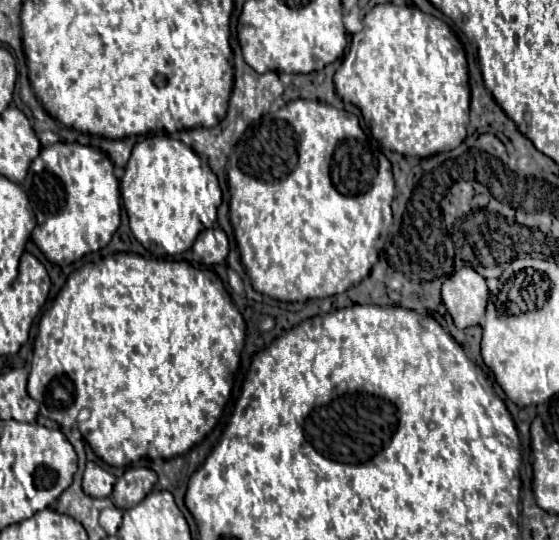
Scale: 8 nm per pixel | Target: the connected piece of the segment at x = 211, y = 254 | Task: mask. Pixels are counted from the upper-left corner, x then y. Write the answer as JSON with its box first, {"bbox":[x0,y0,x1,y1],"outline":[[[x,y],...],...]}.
{"bbox":[192,228,228,268],"outline":[[[220,228],[202,230],[192,246],[192,261],[200,268],[222,264],[228,255],[228,238]]]}

